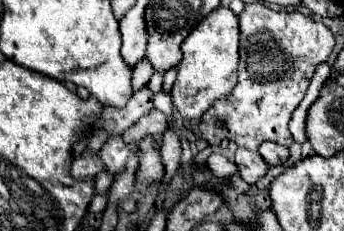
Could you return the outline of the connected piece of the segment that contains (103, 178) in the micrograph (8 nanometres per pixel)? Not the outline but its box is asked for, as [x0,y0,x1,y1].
[95,170,115,195]

